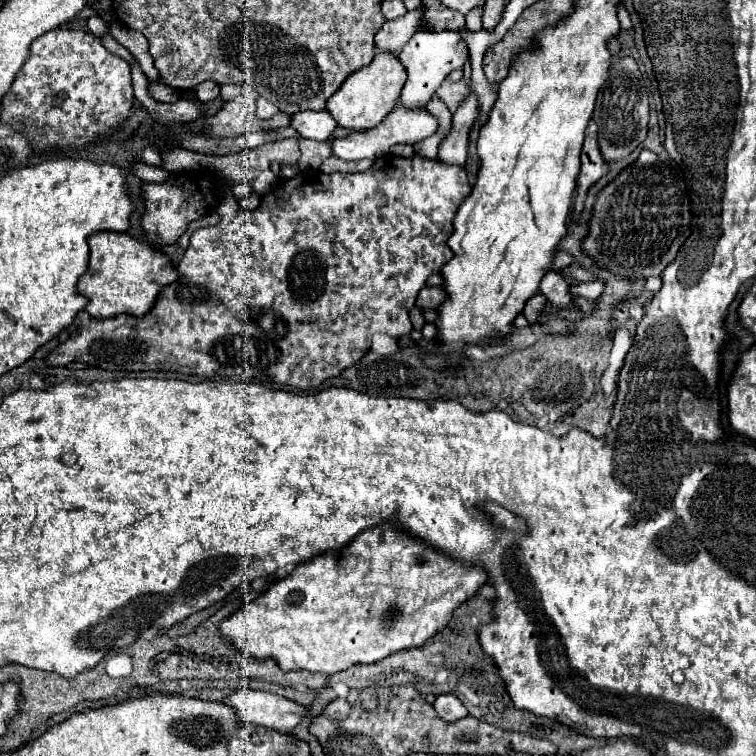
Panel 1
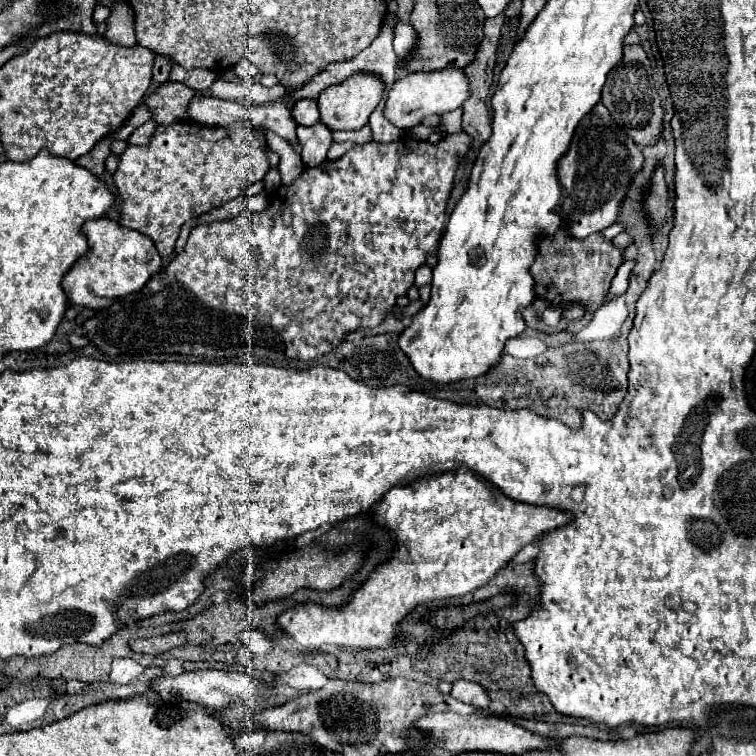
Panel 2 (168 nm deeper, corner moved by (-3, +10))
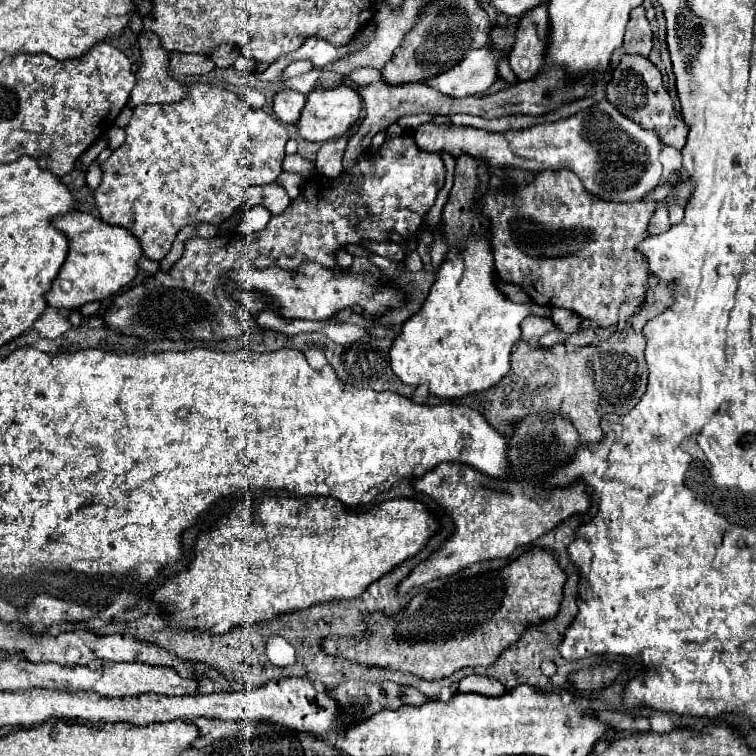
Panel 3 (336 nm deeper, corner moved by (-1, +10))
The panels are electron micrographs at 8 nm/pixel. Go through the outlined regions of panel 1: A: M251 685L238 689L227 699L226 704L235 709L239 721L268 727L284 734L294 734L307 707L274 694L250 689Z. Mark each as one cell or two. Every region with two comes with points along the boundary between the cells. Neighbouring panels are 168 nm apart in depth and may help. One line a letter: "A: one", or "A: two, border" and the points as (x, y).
A: one

